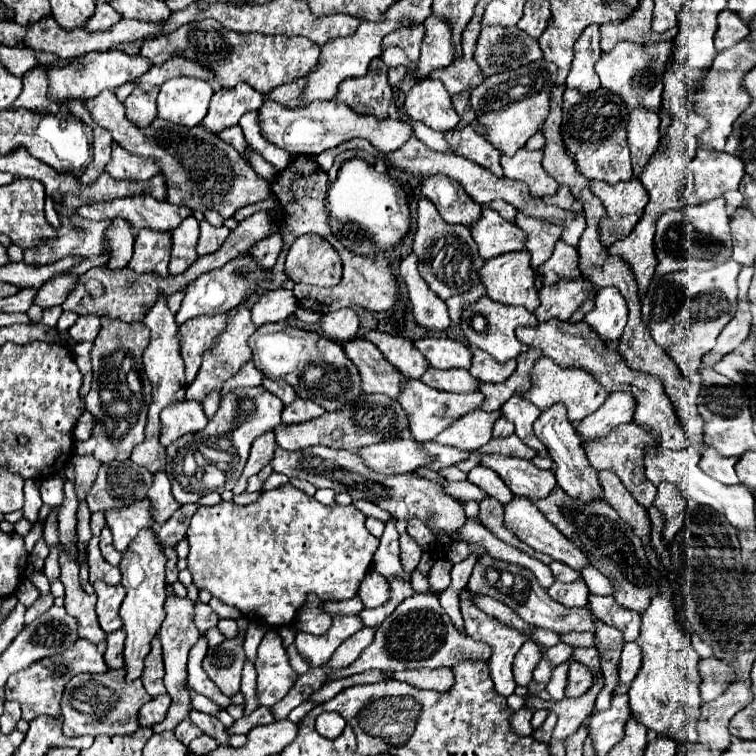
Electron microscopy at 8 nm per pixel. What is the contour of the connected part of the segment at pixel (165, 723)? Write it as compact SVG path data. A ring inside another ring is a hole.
M169 595L167 601L165 601L165 611L167 611L167 617L161 625L161 645L163 645L163 661L165 661L165 687L167 687L167 693L171 695L173 703L167 711L167 717L157 723L153 727L155 733L163 733L163 731L171 731L175 729L185 717L189 717L189 711L191 711L191 697L189 697L189 691L185 687L185 681L187 681L187 673L185 673L185 661L187 661L187 653L189 649L193 647L193 643L199 639L199 629L195 627L193 623L193 601L189 597L181 599L177 595Z

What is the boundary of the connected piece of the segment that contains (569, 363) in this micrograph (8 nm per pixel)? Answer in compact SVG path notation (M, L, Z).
M549 319L547 323L539 323L535 329L531 329L531 327L521 329L519 327L517 337L525 345L539 347L543 351L543 355L553 359L559 367L585 369L587 373L597 377L597 381L609 393L613 393L613 391L633 393L633 397L637 401L635 411L633 411L635 423L657 431L659 433L659 445L663 445L663 447L667 445L667 441L671 441L671 445L677 441L677 415L673 413L673 407L663 393L661 381L657 377L647 375L647 373L639 373L639 371L629 369L625 365L625 361L615 351L607 349L605 343L597 337L597 333L593 329L589 329L589 325L585 325L583 321L581 323L569 323L569 321Z

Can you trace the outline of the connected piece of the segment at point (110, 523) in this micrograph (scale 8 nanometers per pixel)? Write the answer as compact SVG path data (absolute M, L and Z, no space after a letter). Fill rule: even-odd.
M147 499L133 501L131 505L121 507L121 509L107 509L105 519L107 519L107 527L113 533L113 545L121 553L129 547L129 543L135 539L135 535L141 529L153 527L155 523L149 513Z

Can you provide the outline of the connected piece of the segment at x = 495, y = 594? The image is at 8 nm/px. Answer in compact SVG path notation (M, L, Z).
M489 555L479 557L479 561L475 563L467 589L475 595L489 595L501 603L505 603L507 607L511 607L525 623L531 623L535 627L543 627L555 633L569 633L569 631L593 631L595 629L595 621L593 621L593 613L589 607L581 607L581 609L569 609L557 601L553 601L547 591L537 583L537 577L519 565L501 561L501 559L493 559Z

